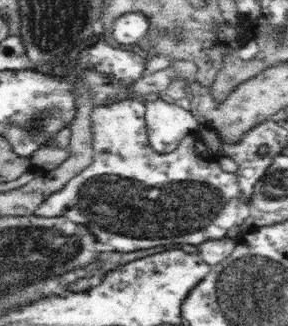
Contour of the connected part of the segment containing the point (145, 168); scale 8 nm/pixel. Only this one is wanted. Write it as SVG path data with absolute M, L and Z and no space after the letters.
M135 99L96 106L90 116L93 163L73 177L61 191L49 195L34 214L43 217L65 216L76 224L86 225L99 242L111 245L119 253L169 243L198 246L207 240L227 237L227 231L235 226L239 215L240 187L237 175L221 169L215 153L196 133L185 135L171 153L155 151L148 140L145 113L147 102Z

